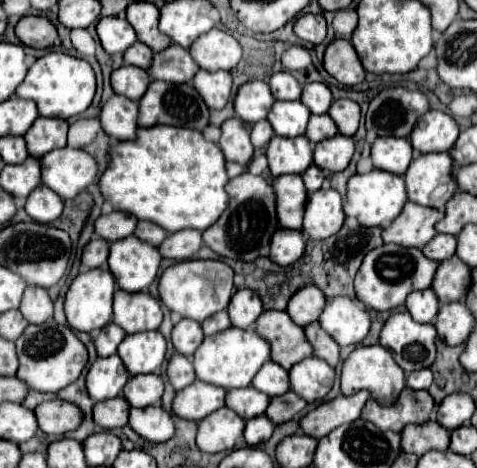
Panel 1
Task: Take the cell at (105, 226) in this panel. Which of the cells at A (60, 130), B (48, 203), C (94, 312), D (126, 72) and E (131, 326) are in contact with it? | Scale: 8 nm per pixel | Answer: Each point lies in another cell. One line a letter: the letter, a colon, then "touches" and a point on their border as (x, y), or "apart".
A: apart
B: apart
C: apart
D: apart
E: apart

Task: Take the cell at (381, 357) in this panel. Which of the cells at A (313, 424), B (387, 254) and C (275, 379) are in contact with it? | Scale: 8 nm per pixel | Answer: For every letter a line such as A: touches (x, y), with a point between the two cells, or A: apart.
A: touches (357, 391)
B: apart
C: apart

